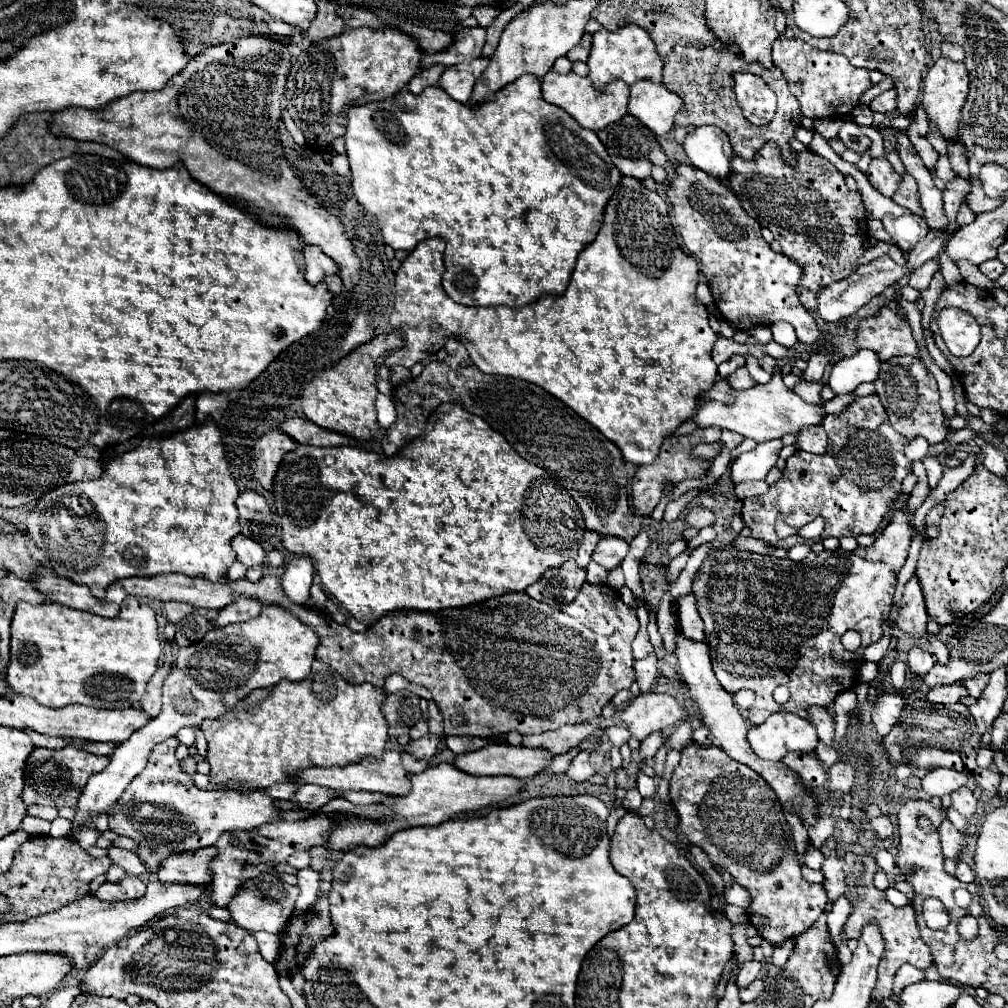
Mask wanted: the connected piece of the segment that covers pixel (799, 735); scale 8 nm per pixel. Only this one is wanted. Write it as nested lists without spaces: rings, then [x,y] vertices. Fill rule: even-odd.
[[[774,712],[746,736],[750,748],[762,760],[780,762],[788,752],[812,752],[818,744],[812,722],[792,712]]]

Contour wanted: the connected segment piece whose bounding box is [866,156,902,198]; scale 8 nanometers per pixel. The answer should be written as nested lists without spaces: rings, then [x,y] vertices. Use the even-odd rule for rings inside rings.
[[[872,158],[870,162],[870,168],[866,172],[870,184],[884,196],[892,196],[900,184],[900,174],[890,166],[890,162],[886,158]]]

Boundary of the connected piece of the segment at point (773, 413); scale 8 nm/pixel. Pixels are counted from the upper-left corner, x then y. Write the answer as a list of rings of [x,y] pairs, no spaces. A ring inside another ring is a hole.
[[[774,374],[770,382],[756,384],[748,390],[732,390],[726,380],[718,380],[710,392],[700,398],[700,408],[696,414],[696,422],[700,428],[718,426],[728,428],[732,432],[742,434],[744,438],[752,438],[758,444],[766,440],[782,438],[784,434],[800,434],[802,428],[820,426],[826,412],[818,404],[804,402],[798,394],[794,394],[782,382],[780,374]]]

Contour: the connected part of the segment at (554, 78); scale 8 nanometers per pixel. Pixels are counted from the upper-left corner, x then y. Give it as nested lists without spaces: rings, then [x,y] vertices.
[[[548,72],[542,78],[542,98],[554,106],[560,106],[562,110],[566,110],[582,128],[590,128],[590,130],[600,130],[606,128],[612,122],[618,122],[620,118],[624,118],[628,114],[628,86],[618,82],[618,84],[610,84],[610,88],[606,88],[606,92],[598,92],[592,84],[588,76],[578,76],[574,72],[568,74],[558,74],[558,72]]]

